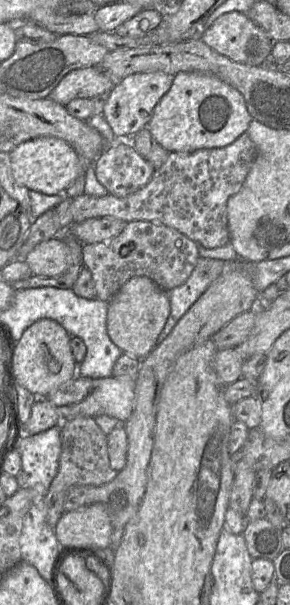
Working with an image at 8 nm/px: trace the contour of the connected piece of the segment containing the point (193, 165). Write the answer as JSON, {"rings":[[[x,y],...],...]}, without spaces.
{"rings":[[[246,132],[233,143],[222,148],[200,149],[190,153],[170,152],[166,162],[160,168],[155,169],[150,181],[126,197],[119,198],[109,193],[97,197],[84,193],[73,199],[71,206],[73,223],[101,217],[114,217],[125,222],[149,221],[174,228],[204,248],[212,249],[225,246],[230,242],[227,201],[241,189],[255,157],[256,147]]]}

